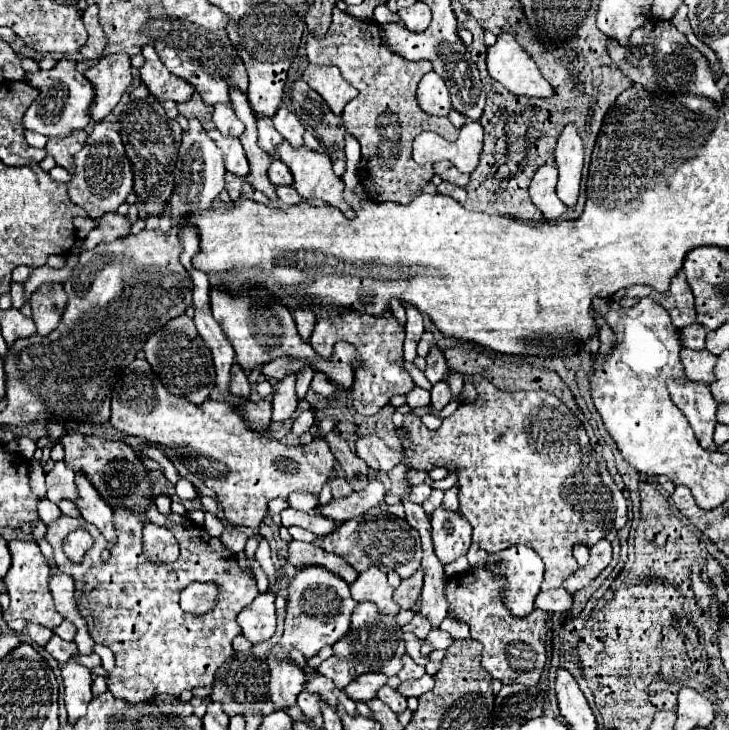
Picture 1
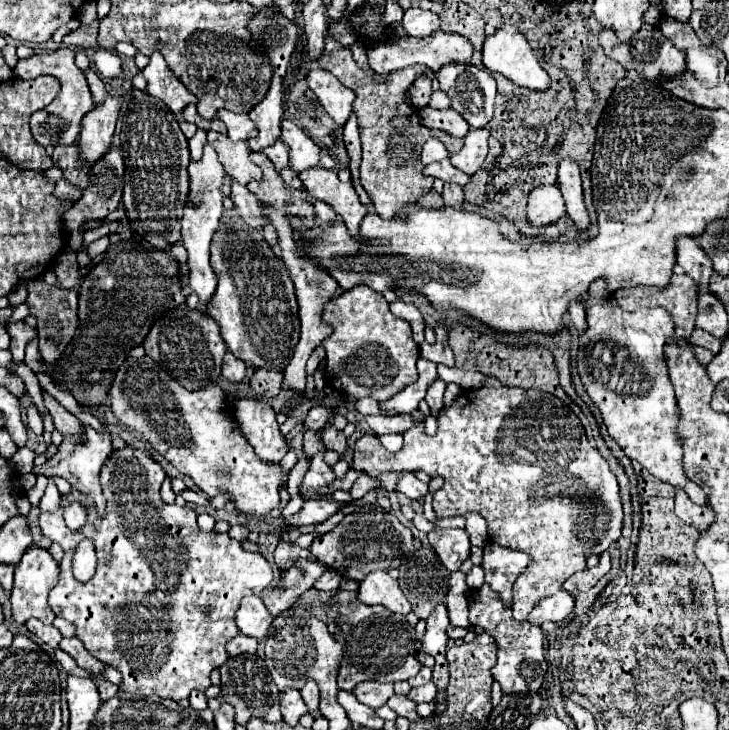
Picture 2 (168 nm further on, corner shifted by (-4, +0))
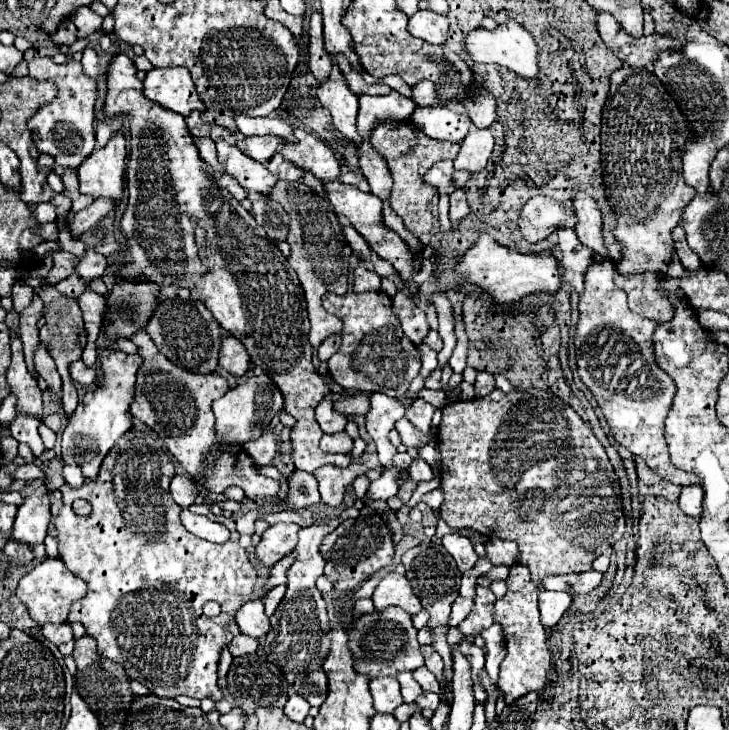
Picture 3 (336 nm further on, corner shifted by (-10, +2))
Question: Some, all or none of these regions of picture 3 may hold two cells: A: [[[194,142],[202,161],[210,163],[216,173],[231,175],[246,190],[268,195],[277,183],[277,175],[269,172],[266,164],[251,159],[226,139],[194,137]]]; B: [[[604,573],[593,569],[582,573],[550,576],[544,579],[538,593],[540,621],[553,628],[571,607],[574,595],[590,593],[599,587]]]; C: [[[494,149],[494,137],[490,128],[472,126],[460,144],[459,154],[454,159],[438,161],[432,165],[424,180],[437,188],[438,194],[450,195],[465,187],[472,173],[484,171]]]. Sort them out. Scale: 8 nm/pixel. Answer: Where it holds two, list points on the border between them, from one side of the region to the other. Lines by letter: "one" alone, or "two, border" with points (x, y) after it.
A: two, border (214, 140), (216, 157), (224, 172)
B: two, border (540, 587), (566, 590), (572, 596)
C: two, border (453, 159), (453, 165), (458, 170), (466, 170), (471, 174)

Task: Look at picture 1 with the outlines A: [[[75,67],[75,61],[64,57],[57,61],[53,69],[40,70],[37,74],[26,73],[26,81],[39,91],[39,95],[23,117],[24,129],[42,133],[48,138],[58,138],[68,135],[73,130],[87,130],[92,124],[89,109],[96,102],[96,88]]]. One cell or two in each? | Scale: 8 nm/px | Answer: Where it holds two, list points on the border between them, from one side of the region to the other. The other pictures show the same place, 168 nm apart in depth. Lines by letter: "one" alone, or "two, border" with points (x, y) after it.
A: one

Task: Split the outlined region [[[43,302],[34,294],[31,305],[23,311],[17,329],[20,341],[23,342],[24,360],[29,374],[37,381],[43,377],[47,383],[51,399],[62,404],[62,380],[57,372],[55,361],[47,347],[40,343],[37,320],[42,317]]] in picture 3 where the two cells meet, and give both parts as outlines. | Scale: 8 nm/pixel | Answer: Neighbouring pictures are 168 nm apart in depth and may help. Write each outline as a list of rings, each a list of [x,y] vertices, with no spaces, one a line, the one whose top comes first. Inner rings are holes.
[[[34,294],[31,305],[23,311],[20,316],[20,323],[17,329],[20,341],[23,342],[24,360],[29,371],[29,374],[37,381],[39,374],[37,374],[34,366],[34,354],[37,347],[40,345],[39,329],[37,327],[37,320],[42,317],[43,302]]]
[[[40,343],[34,354],[34,366],[37,374],[47,383],[51,399],[62,404],[62,380],[57,372],[55,361],[51,358],[47,347]]]

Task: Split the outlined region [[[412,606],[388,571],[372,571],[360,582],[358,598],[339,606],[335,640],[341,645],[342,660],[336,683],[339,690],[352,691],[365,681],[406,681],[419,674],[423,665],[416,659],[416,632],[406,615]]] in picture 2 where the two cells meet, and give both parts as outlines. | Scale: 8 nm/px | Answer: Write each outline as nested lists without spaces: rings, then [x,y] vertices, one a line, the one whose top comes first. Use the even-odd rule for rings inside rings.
[[[372,571],[360,582],[358,599],[364,605],[384,605],[391,613],[406,616],[412,610],[411,603],[388,571]]]
[[[358,598],[339,606],[335,640],[341,645],[342,660],[336,683],[339,690],[352,691],[365,681],[406,681],[419,674],[423,665],[416,659],[416,632],[406,616],[391,613],[384,605],[364,605]]]

